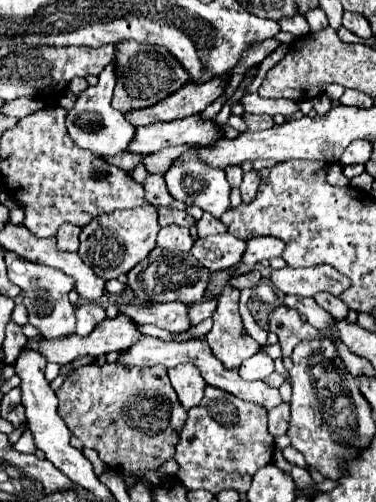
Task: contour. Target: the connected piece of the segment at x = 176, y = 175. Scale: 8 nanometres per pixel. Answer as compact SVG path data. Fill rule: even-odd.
M195 148L187 150L181 156L181 158L187 158L187 162L179 162L179 166L169 168L169 172L165 174L167 188L173 194L173 198L177 198L185 204L197 206L197 208L201 208L203 212L209 212L215 218L221 218L221 214L231 208L231 202L229 202L231 186L225 180L225 172L223 170L207 170L207 166L203 166L201 162L195 162L195 158L191 158L191 154L195 154Z

